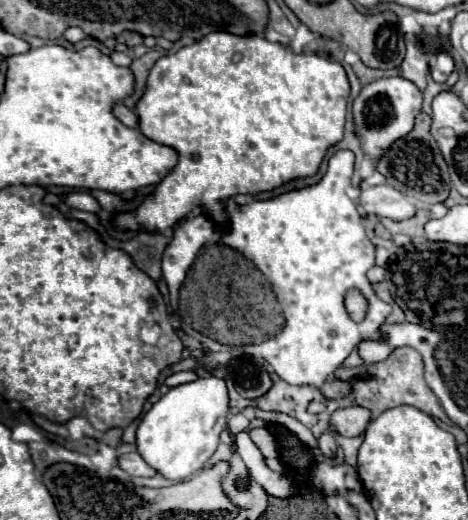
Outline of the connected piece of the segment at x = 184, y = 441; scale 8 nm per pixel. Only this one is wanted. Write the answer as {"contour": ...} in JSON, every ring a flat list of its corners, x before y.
{"contour":[[210,375,200,377,192,383,172,387,142,417,142,423,138,425,136,431,138,453,150,467,154,467,166,479,170,481,188,479,196,475,214,455,220,443,220,433,226,429,228,413,230,413,230,397,226,381,222,377]]}

